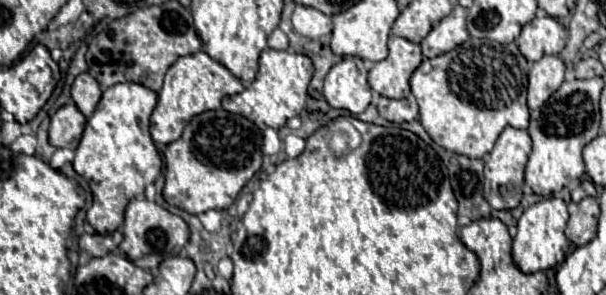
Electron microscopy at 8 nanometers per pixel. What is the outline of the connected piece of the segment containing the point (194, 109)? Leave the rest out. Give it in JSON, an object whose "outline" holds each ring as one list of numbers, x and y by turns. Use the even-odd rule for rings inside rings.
{"outline":[[196,52,190,56,178,58,178,62,174,62,166,72,164,86,158,94,158,104,150,116,150,134,154,142,170,144,178,140,182,136,182,130,194,116,206,110,220,108,220,102,224,96,232,96,242,90,244,90,242,82,236,76,232,76,224,64,216,62,206,52]]}

